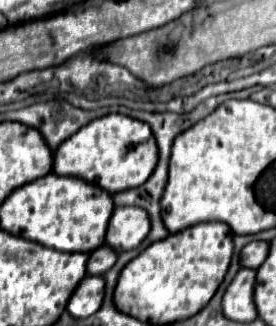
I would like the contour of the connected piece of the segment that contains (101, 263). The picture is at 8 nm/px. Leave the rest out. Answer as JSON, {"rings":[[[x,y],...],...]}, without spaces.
{"rings":[[[103,244],[103,248],[97,248],[95,252],[89,254],[87,274],[103,274],[115,264],[115,260],[117,260],[117,254],[107,244]]]}

